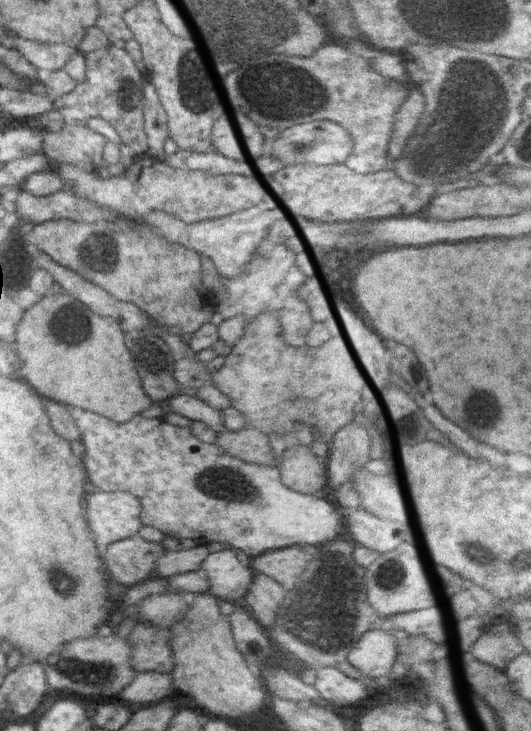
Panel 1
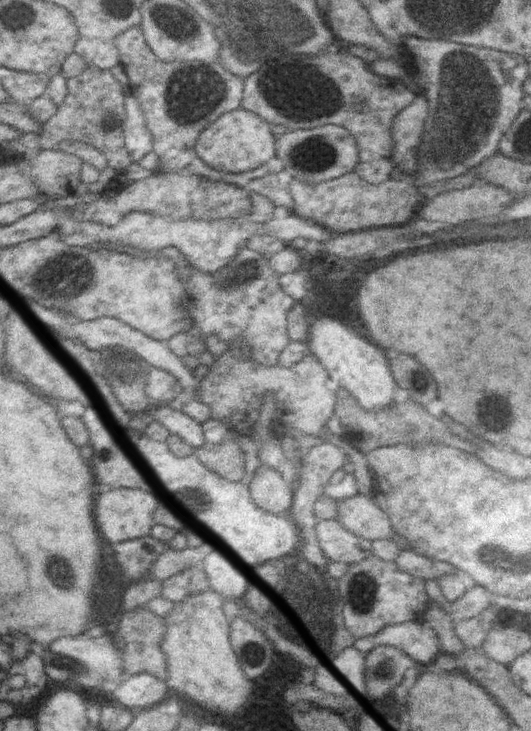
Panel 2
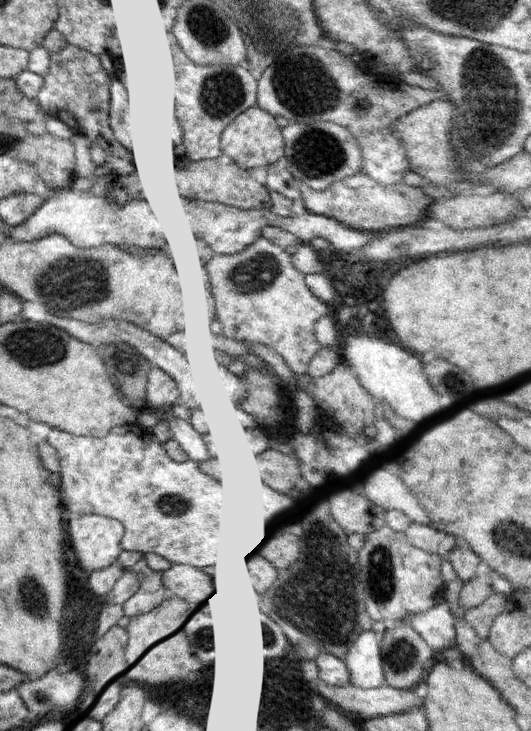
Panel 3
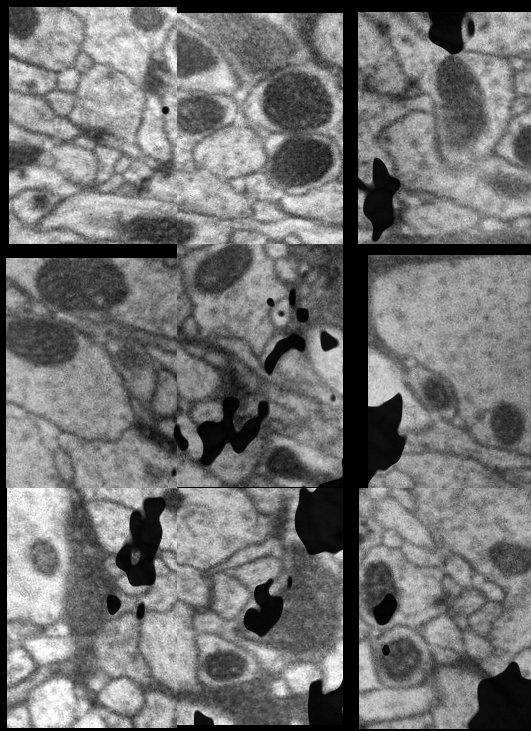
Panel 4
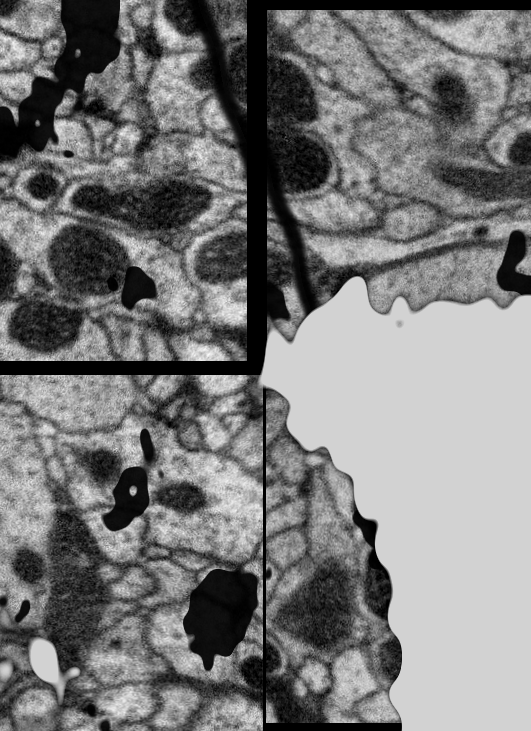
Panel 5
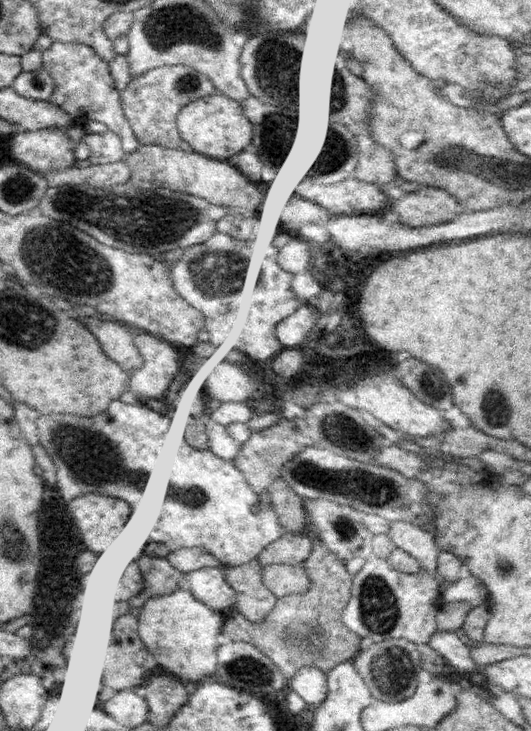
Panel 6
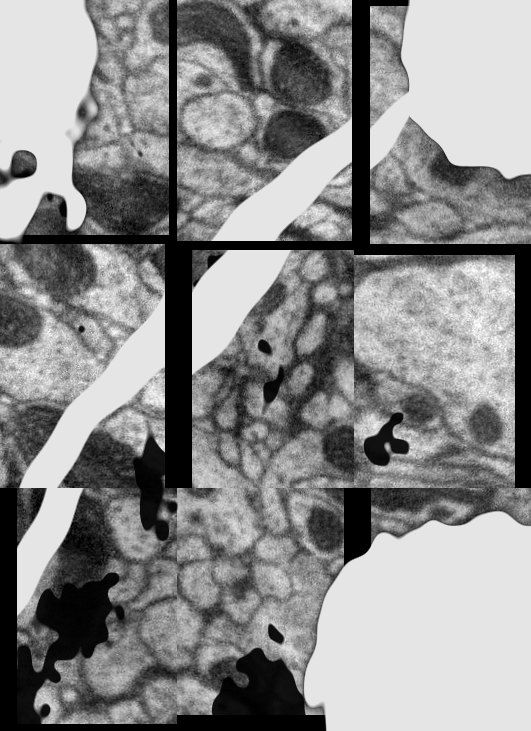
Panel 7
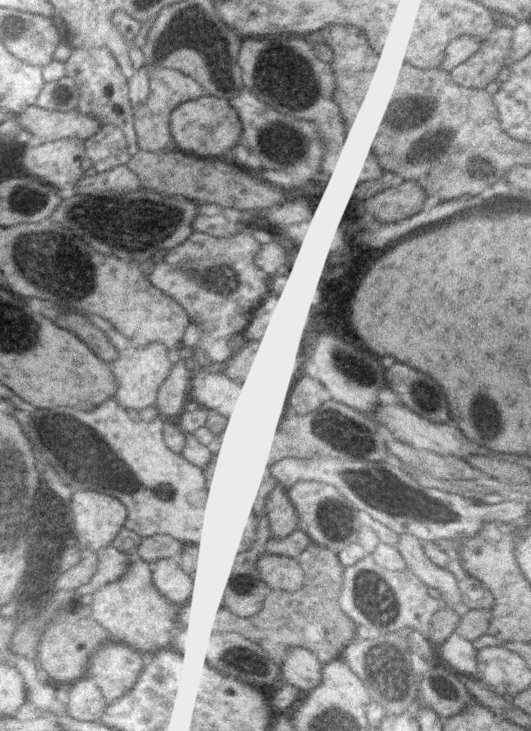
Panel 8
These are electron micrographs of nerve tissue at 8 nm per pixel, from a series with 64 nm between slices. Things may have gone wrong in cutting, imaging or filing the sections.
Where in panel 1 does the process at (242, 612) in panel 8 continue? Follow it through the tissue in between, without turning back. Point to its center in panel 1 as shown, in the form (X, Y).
(264, 597)

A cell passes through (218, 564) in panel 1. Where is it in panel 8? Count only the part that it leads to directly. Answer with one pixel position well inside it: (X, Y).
(173, 583)

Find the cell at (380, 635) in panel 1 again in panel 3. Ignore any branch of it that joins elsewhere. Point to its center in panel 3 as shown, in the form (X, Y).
(364, 664)

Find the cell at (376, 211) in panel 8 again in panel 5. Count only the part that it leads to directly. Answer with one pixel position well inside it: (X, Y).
(415, 220)

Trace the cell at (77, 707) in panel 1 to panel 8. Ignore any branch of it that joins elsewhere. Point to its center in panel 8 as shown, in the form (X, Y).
(0, 688)

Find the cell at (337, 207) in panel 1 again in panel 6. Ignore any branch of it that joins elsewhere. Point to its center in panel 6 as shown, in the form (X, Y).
(350, 197)

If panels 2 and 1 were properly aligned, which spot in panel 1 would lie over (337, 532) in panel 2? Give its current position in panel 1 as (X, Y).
(365, 518)

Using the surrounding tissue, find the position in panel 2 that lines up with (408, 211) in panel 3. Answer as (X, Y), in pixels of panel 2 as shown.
(387, 208)

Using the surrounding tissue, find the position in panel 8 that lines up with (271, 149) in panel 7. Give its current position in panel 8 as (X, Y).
(268, 160)

